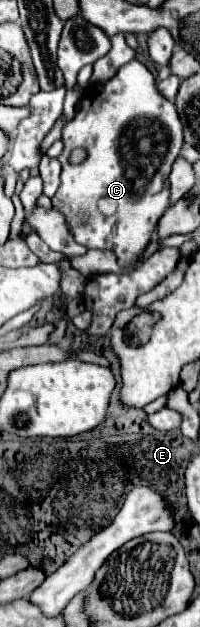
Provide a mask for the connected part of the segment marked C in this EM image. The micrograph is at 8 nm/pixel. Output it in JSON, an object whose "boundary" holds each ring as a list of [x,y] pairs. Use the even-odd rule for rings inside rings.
{"boundary":[[[137,59],[125,63],[109,81],[85,89],[77,115],[63,129],[65,149],[59,157],[63,165],[61,187],[51,199],[53,207],[57,207],[65,215],[69,227],[73,227],[73,237],[77,237],[77,243],[85,245],[87,249],[111,249],[123,267],[141,257],[153,237],[157,221],[169,207],[167,177],[184,142],[184,127],[176,110],[175,103],[167,101],[157,91],[151,71]],[[75,147],[85,147],[87,151],[85,161],[77,165],[69,163],[69,155]]]}

